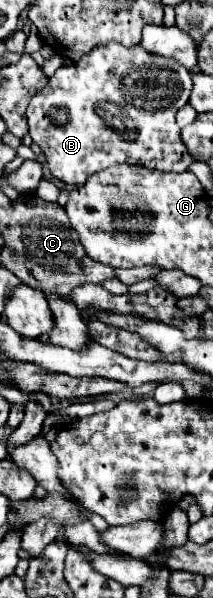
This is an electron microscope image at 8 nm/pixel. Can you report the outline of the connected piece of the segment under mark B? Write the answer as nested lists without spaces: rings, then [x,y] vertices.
[[[110,43],[96,47],[78,63],[62,65],[48,79],[48,85],[32,97],[26,111],[30,137],[46,155],[52,175],[68,185],[82,185],[96,171],[108,169],[116,163],[140,163],[160,171],[182,173],[196,159],[192,159],[180,143],[180,127],[176,127],[174,115],[184,103],[188,103],[190,91],[190,71],[172,59],[148,55],[148,51],[138,45],[122,47],[118,43]]]

